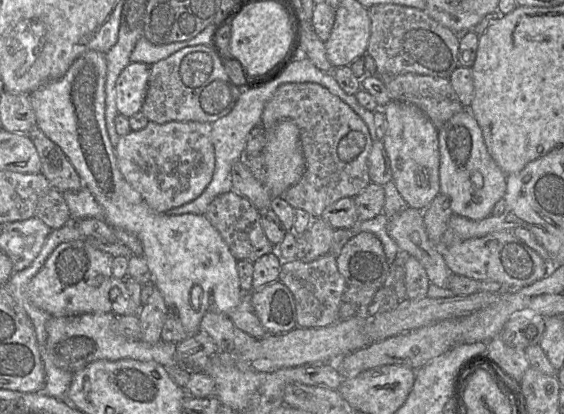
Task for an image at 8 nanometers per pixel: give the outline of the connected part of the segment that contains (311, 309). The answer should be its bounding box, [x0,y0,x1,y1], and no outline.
[279,253,347,328]

